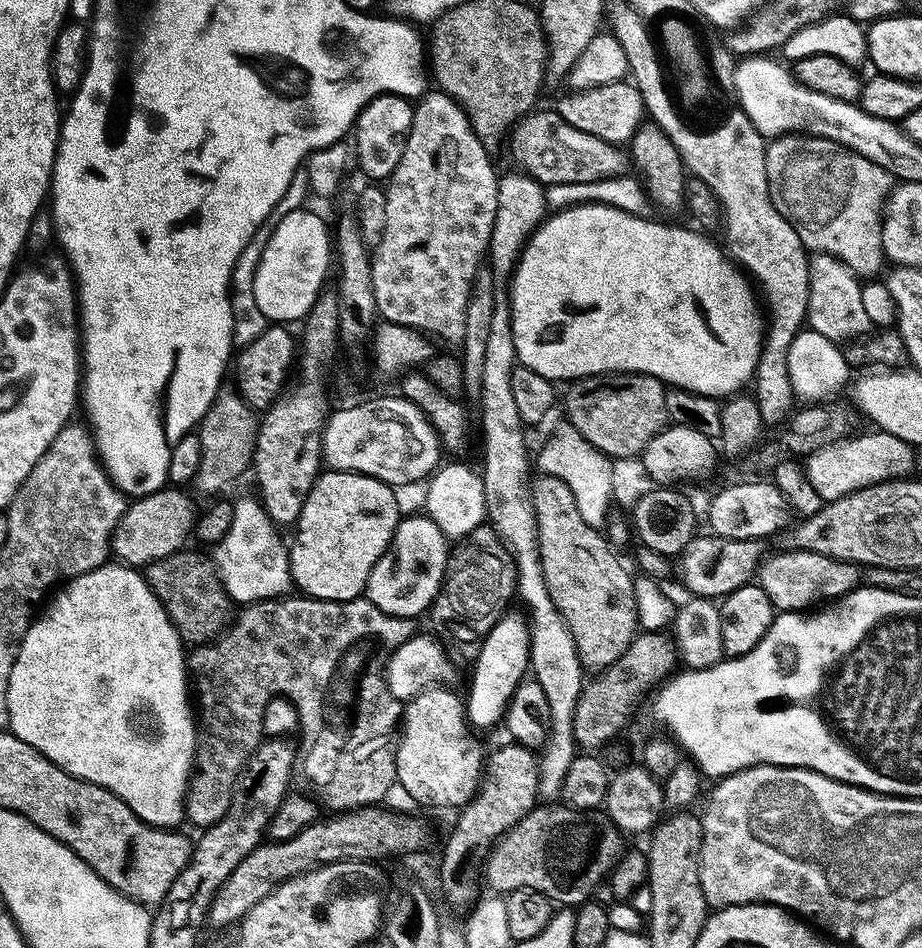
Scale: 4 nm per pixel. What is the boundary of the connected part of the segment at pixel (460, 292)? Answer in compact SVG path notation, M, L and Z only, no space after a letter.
M428 90L419 97L412 110L411 130L402 152L402 162L398 162L386 184L386 230L382 230L382 238L374 245L374 251L371 253L376 310L387 323L414 328L426 337L435 338L437 341L445 340L454 346L462 344L463 336L466 334L466 312L467 303L470 302L471 286L475 272L485 263L488 255L488 243L492 238L494 218L498 210L498 172L492 169L492 160L493 157L484 149L478 134L472 129L472 122L464 113L464 108L453 96L447 96L445 92L439 90L433 92Z

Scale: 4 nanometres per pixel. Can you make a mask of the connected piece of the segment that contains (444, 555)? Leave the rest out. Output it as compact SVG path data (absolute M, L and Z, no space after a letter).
M427 514L405 515L396 527L390 546L378 558L368 579L366 599L374 602L378 610L391 616L419 617L419 612L427 613L432 601L440 593L444 574L448 570L450 540L443 530Z

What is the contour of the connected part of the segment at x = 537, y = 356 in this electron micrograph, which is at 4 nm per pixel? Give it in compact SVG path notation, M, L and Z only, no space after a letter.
M602 203L575 204L572 207L553 211L544 223L533 232L524 253L516 264L510 281L510 303L512 305L512 329L516 359L521 365L537 371L553 382L579 380L585 374L602 376L609 370L613 372L641 372L658 378L664 385L682 388L685 392L696 392L699 396L731 398L741 391L744 383L756 375L756 364L760 361L760 350L764 343L766 320L760 317L762 304L756 301L757 289L753 281L738 267L728 254L716 260L704 276L704 237L700 230L691 232L676 224L663 224L660 220L647 220L648 216L628 213L612 205Z

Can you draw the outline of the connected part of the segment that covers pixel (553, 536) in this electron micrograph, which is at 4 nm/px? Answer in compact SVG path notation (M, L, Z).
M541 475L540 481L531 485L530 491L532 494L533 512L536 515L537 522L537 546L540 551L542 577L545 579L546 589L549 590L550 598L553 599L554 606L561 614L561 618L564 619L565 625L569 630L569 634L573 636L574 646L577 648L578 658L581 660L585 669L591 670L591 668L599 669L601 666L607 666L613 664L618 657L623 654L628 647L632 645L632 640L638 635L638 623L636 617L635 606L635 586L633 584L633 573L628 573L624 569L624 564L618 557L612 553L613 545L606 539L603 531L591 528L587 524L582 515L580 515L578 506L575 505L574 494L571 493L570 486L562 480L558 480L552 476Z

